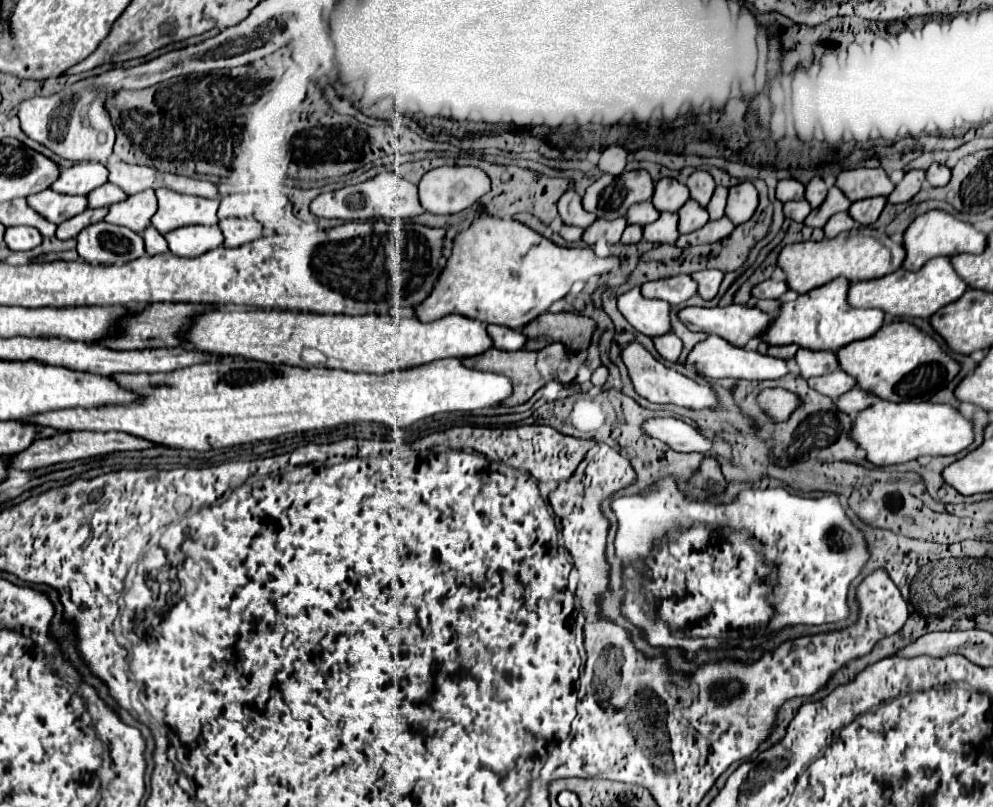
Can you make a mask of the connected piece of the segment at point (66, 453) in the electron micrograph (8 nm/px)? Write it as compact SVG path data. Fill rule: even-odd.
M69 431L69 433L59 433L49 439L39 439L35 441L29 449L21 451L19 455L11 457L9 463L13 469L39 469L39 467L49 467L65 461L77 461L77 459L91 459L97 455L109 455L117 451L141 451L141 449L151 449L155 443L147 443L147 439L135 439L135 435L123 435L117 431L109 433L95 433L95 431Z

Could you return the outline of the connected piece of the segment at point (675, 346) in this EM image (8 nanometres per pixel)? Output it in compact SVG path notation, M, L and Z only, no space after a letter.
M675 333L655 337L653 341L655 341L655 347L661 353L661 357L665 357L667 361L673 361L673 363L679 361L681 351L683 351L683 341Z

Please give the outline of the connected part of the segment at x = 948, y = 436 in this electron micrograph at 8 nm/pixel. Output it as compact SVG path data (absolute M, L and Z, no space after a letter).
M879 399L875 405L869 409L861 411L855 419L855 425L851 429L851 437L857 441L861 449L867 451L867 459L875 465L899 465L911 459L917 459L921 455L957 455L959 451L967 449L975 441L973 433L973 423L971 419L963 417L959 409L945 405L945 403L929 403L929 401L901 401L901 403L891 403L885 399Z

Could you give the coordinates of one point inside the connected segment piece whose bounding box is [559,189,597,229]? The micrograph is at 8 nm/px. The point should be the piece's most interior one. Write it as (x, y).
(570, 209)

